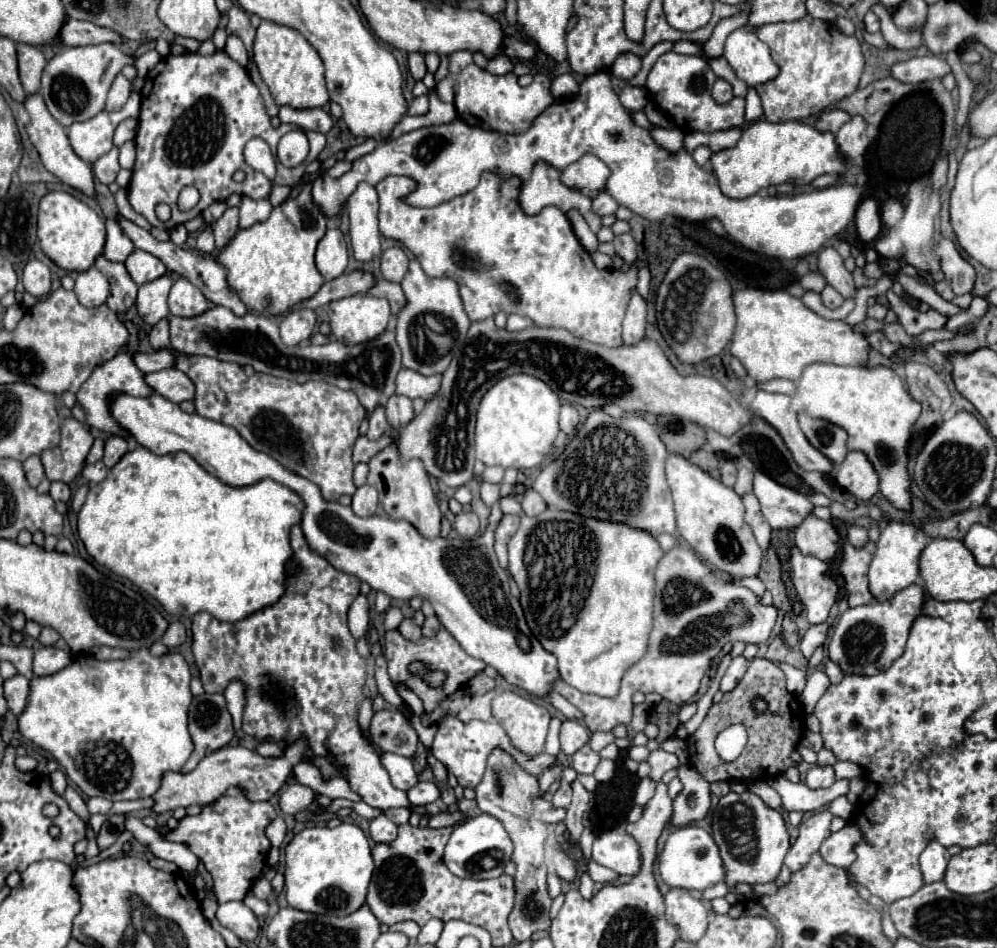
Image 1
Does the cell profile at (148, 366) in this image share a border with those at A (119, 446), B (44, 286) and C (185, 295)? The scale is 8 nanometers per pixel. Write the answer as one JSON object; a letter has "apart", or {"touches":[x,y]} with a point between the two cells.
{"A":"apart","B":"apart","C":"apart"}

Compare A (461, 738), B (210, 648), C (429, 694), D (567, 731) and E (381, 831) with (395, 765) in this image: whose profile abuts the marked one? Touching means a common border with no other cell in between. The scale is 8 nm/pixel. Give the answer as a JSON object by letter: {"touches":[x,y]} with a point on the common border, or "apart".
{"A":"apart","B":{"touches":[389,776]},"C":"apart","D":"apart","E":"apart"}

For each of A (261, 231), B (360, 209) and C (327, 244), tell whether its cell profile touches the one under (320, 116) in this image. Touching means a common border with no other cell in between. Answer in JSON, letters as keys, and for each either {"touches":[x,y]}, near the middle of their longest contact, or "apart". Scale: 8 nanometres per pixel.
{"A":"apart","B":"apart","C":"apart"}

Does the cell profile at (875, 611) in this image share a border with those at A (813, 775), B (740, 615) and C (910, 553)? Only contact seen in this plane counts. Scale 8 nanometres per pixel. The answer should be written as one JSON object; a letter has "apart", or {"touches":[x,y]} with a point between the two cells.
{"A":"apart","B":"apart","C":{"touches":[897,590]}}

